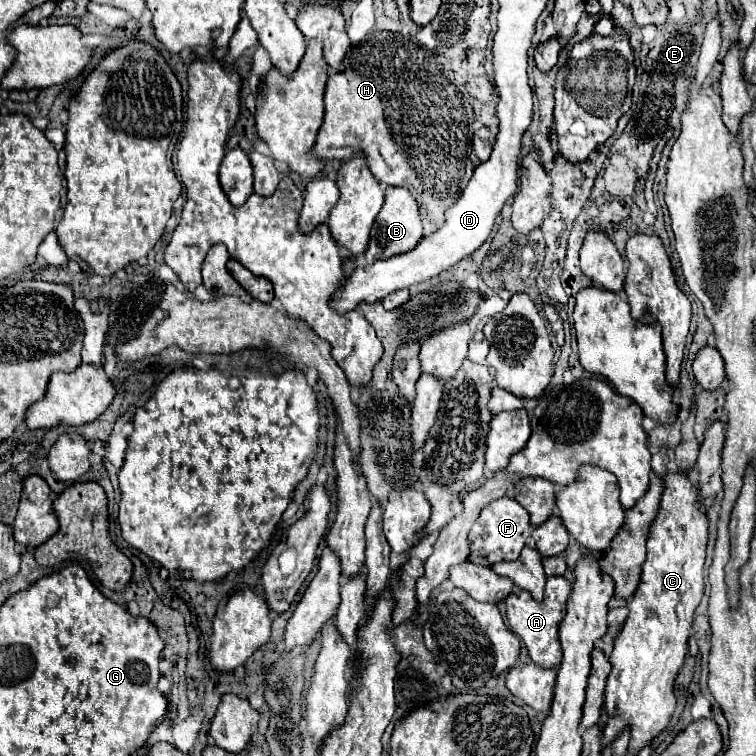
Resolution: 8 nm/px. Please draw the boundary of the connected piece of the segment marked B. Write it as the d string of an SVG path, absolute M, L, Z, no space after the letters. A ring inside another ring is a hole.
M386 188L386 202L378 214L378 220L372 228L368 250L364 252L366 264L372 264L380 258L390 258L396 254L404 254L412 250L422 240L422 222L420 222L420 206L412 200L412 194L404 188Z

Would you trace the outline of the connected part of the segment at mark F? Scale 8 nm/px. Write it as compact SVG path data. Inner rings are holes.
M500 498L494 500L492 504L488 504L478 520L474 522L468 540L470 540L470 562L480 564L480 566L492 566L496 562L510 562L516 560L522 552L522 548L526 546L528 538L532 532L532 524L528 518L528 512L514 500L514 498Z

